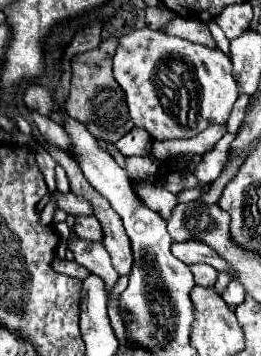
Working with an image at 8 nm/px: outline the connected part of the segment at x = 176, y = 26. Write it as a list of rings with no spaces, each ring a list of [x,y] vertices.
[[[175,16],[167,24],[167,28],[163,32],[181,36],[181,38],[185,38],[189,42],[195,42],[195,44],[203,44],[203,46],[209,46],[209,48],[217,48],[217,42],[209,34],[207,26],[201,24],[201,22],[197,22],[197,20],[191,20],[191,18],[179,18],[179,16]]]

